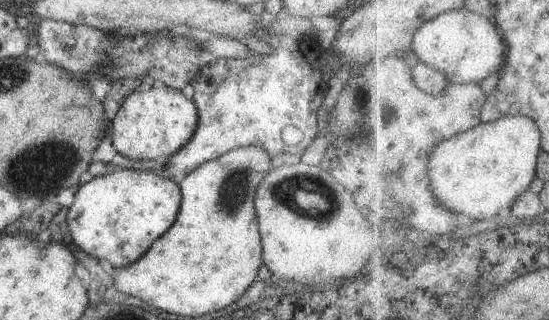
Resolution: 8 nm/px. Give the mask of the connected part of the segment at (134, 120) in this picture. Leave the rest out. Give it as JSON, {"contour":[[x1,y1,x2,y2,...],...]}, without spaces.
{"contour":[[157,84,147,91,133,91,120,104,112,120,111,140,115,150,133,160,158,160,175,154,193,136,198,108,179,89]]}

